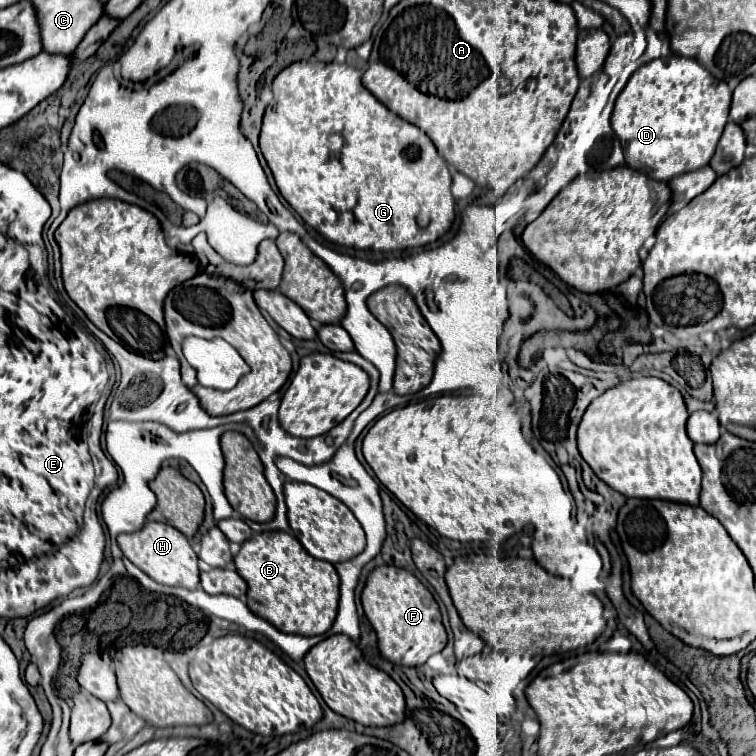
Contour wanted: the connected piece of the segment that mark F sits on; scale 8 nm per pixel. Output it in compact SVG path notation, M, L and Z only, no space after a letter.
M374 568L362 590L362 606L370 624L376 630L380 654L394 664L420 666L432 654L440 652L446 646L448 636L434 596L414 574L404 568Z

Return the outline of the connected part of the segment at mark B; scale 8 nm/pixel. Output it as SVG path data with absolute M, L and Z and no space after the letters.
M288 532L254 534L234 556L236 572L248 584L248 608L286 634L320 636L338 614L340 578L330 562L310 556Z

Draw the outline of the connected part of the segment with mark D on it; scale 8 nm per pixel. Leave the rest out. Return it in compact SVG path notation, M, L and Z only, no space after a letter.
M672 54L640 66L612 112L612 128L622 142L626 164L664 182L706 166L728 122L730 102L728 84L712 78L692 58Z

